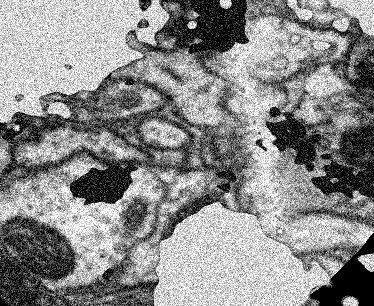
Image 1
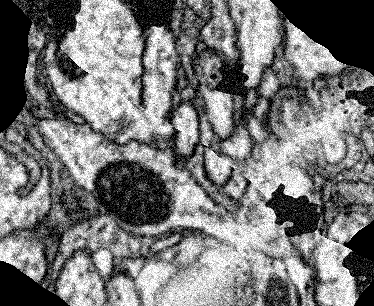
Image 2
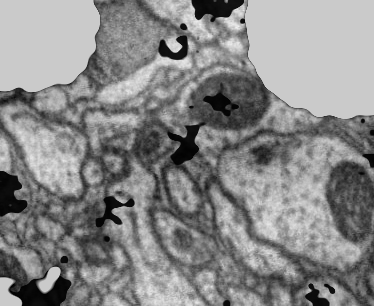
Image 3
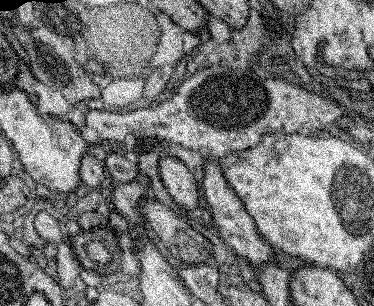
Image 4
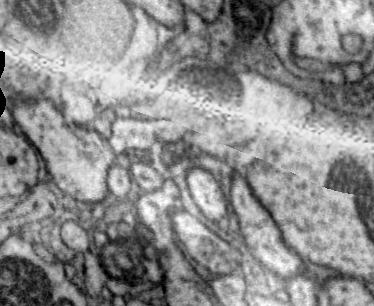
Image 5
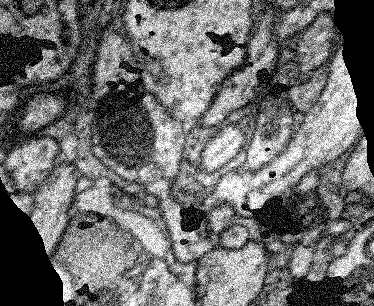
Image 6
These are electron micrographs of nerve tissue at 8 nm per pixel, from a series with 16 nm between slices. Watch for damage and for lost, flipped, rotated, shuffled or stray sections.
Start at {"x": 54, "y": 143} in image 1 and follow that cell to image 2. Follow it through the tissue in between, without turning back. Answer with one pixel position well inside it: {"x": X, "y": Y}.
{"x": 160, "y": 56}

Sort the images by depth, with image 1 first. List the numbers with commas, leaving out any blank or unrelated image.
1, 3, 6, 5, 4, 2

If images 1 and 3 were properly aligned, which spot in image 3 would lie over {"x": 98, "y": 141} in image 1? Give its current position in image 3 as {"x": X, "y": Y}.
{"x": 234, "y": 233}

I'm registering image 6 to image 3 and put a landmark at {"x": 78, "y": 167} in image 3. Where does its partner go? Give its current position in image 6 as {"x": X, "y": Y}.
{"x": 234, "y": 252}

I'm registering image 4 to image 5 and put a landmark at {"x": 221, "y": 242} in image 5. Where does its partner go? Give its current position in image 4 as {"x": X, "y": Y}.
{"x": 195, "y": 233}

